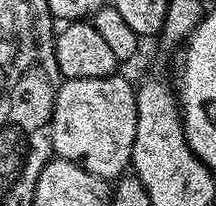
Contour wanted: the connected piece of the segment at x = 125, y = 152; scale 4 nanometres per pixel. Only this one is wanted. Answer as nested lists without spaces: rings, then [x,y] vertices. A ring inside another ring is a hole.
[[[121,73],[66,79],[58,86],[55,97],[53,155],[87,169],[87,173],[95,173],[95,177],[116,181],[130,170],[133,162],[136,120],[137,93],[134,84],[129,84]]]

